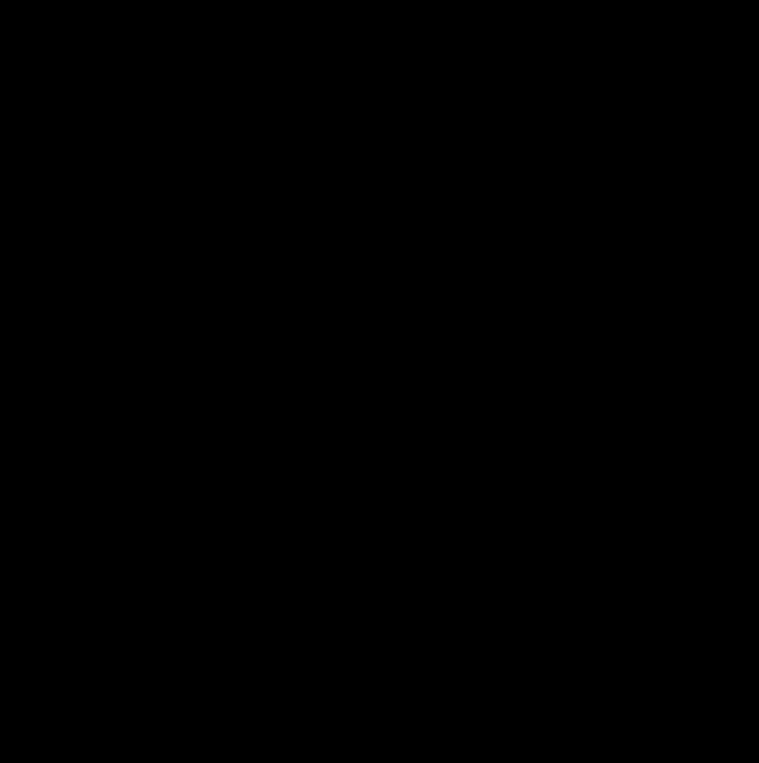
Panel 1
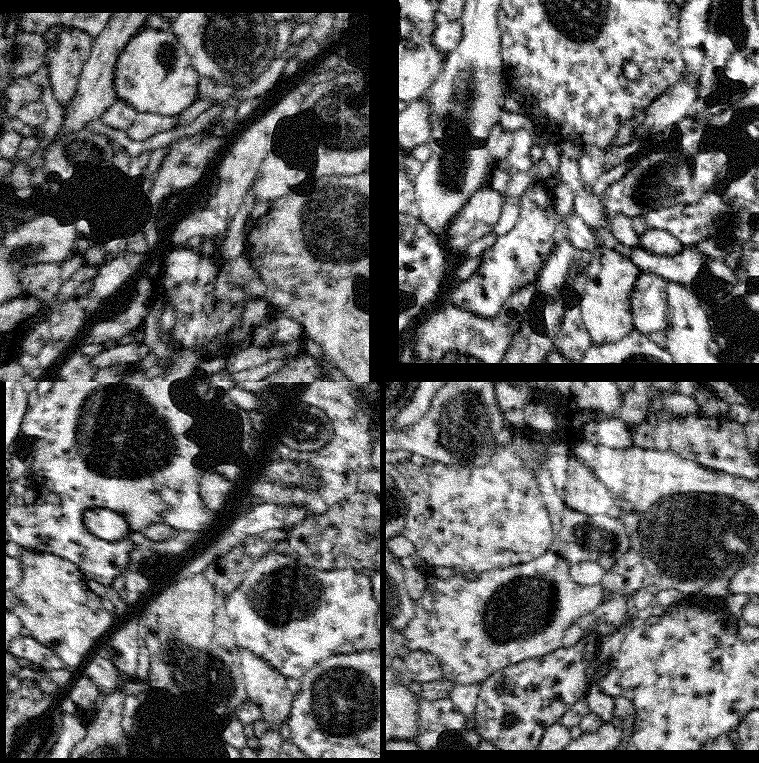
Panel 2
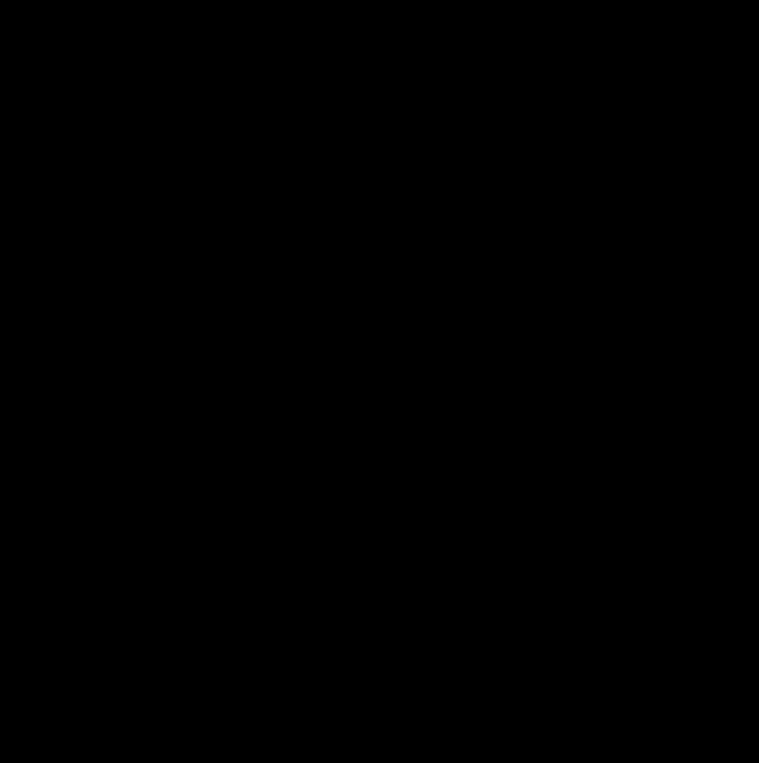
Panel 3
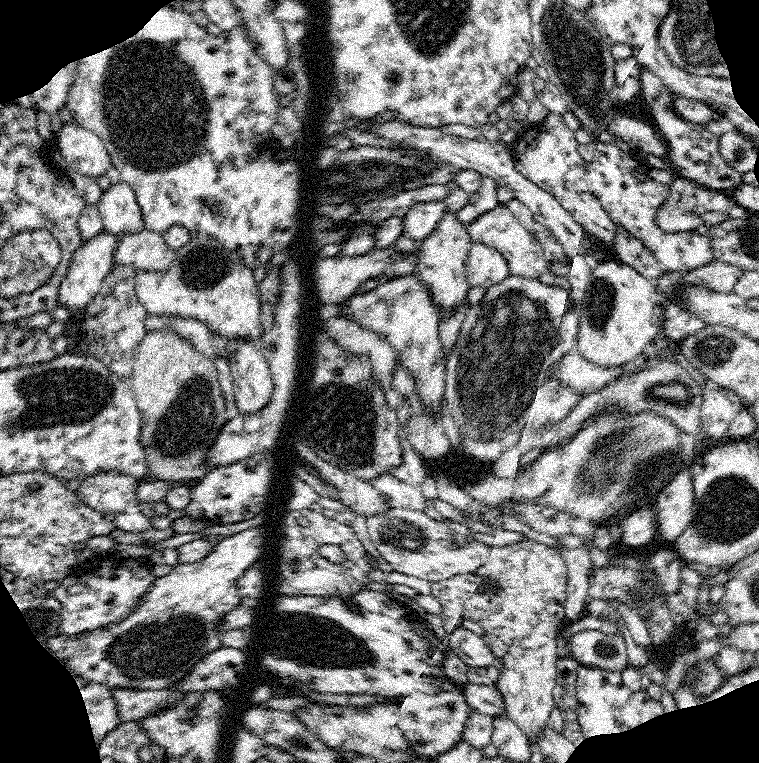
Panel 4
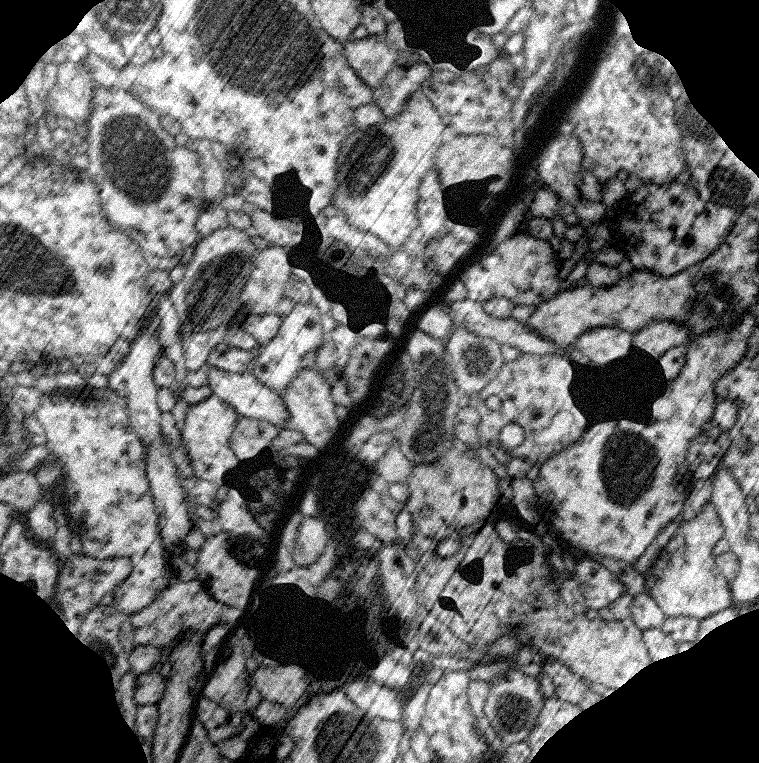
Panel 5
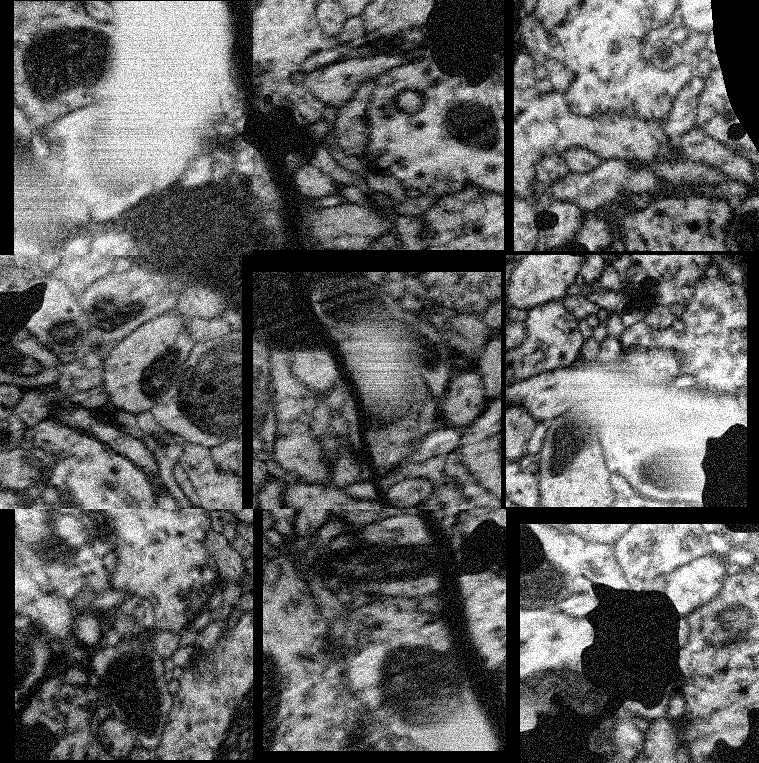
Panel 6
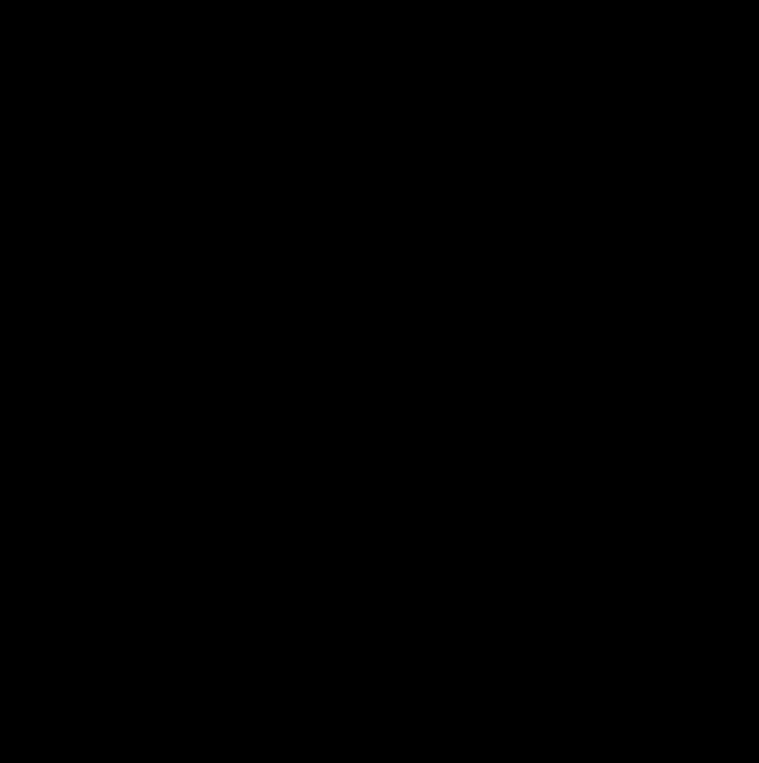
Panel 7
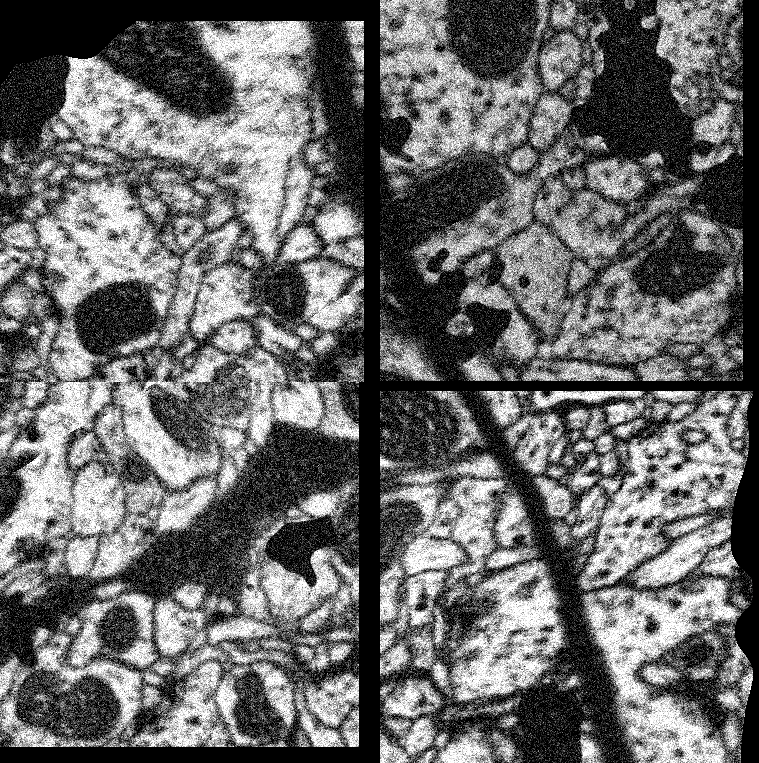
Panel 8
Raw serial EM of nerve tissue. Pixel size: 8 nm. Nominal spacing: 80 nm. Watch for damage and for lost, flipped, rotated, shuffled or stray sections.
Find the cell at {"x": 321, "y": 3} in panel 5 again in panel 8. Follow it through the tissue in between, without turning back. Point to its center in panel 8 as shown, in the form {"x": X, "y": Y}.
{"x": 559, "y": 57}

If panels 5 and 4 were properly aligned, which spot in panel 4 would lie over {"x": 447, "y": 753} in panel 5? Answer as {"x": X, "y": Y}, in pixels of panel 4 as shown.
{"x": 667, "y": 613}

